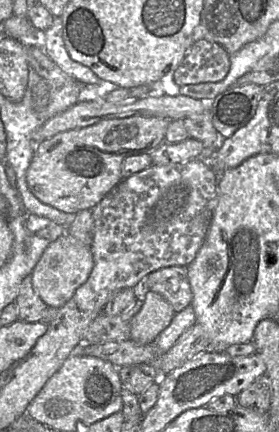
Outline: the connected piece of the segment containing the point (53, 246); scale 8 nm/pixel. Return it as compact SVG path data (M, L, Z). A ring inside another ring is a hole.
M65 233L48 245L30 273L33 287L48 307L60 308L88 280L93 265L91 246Z

